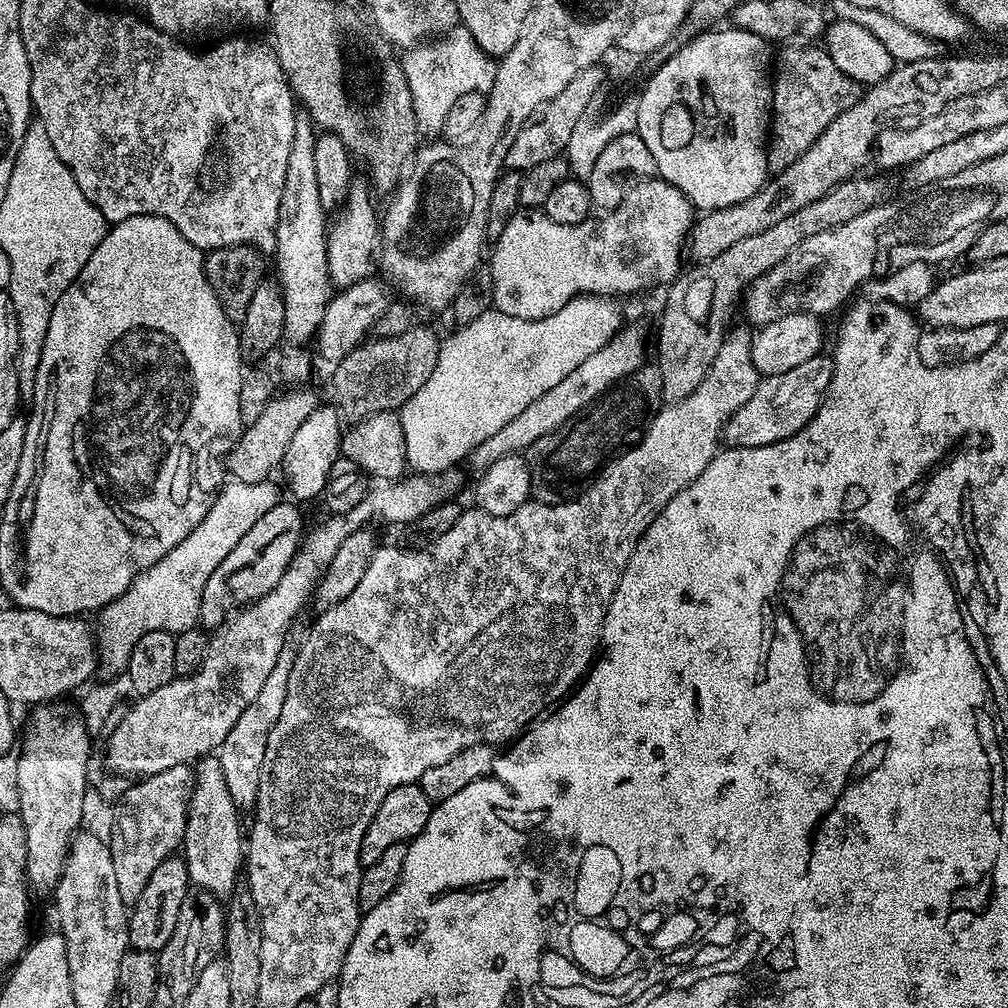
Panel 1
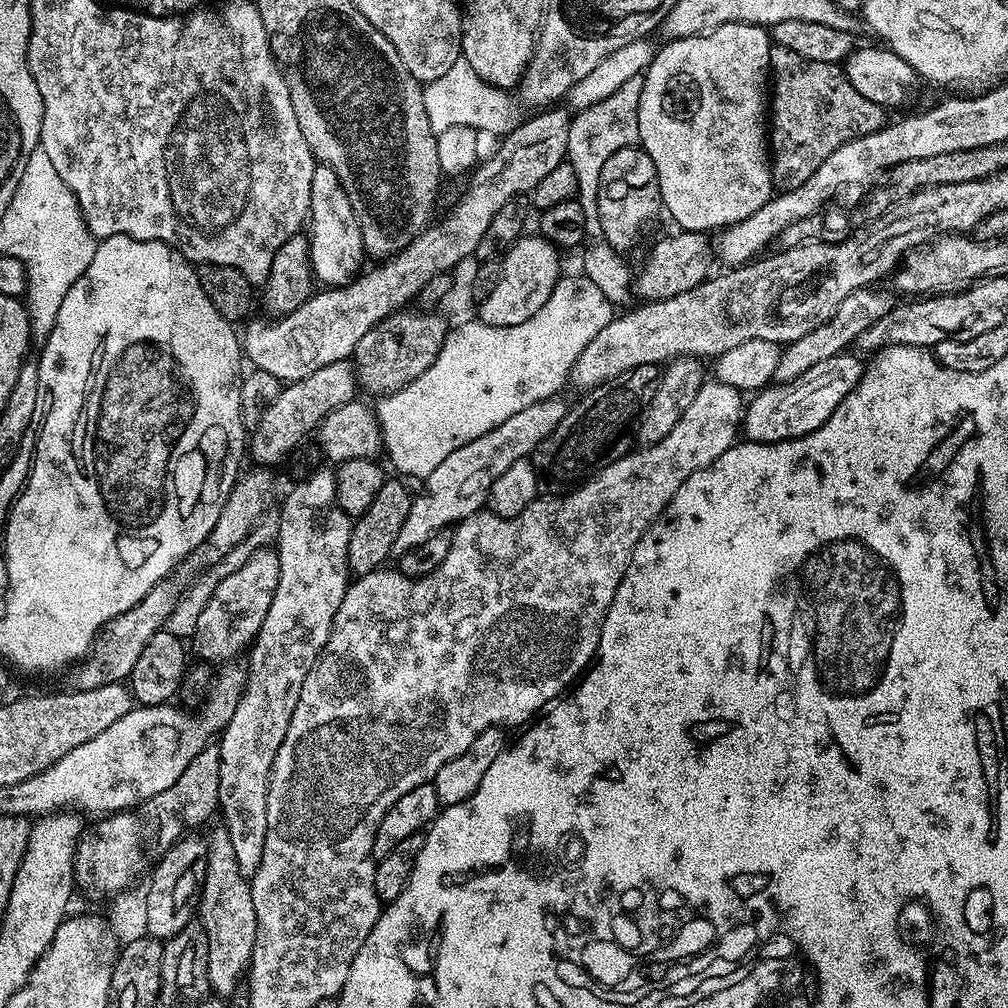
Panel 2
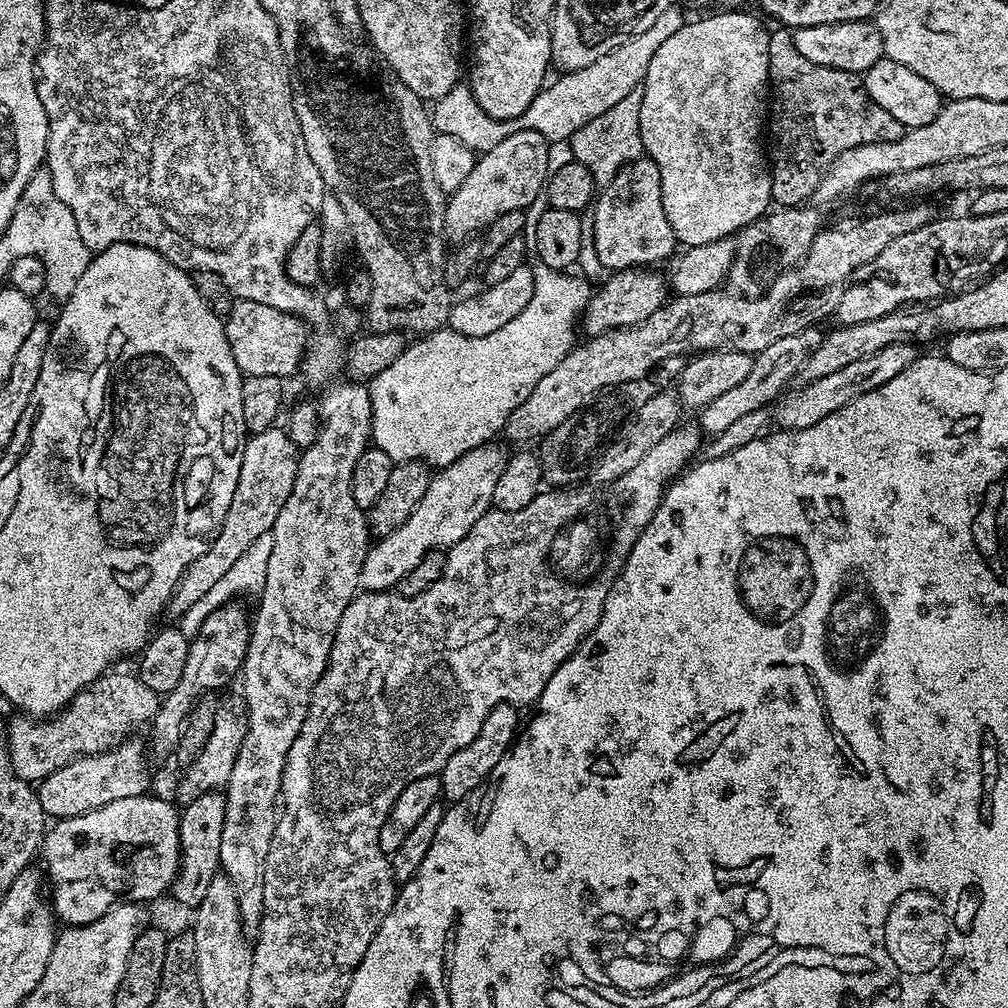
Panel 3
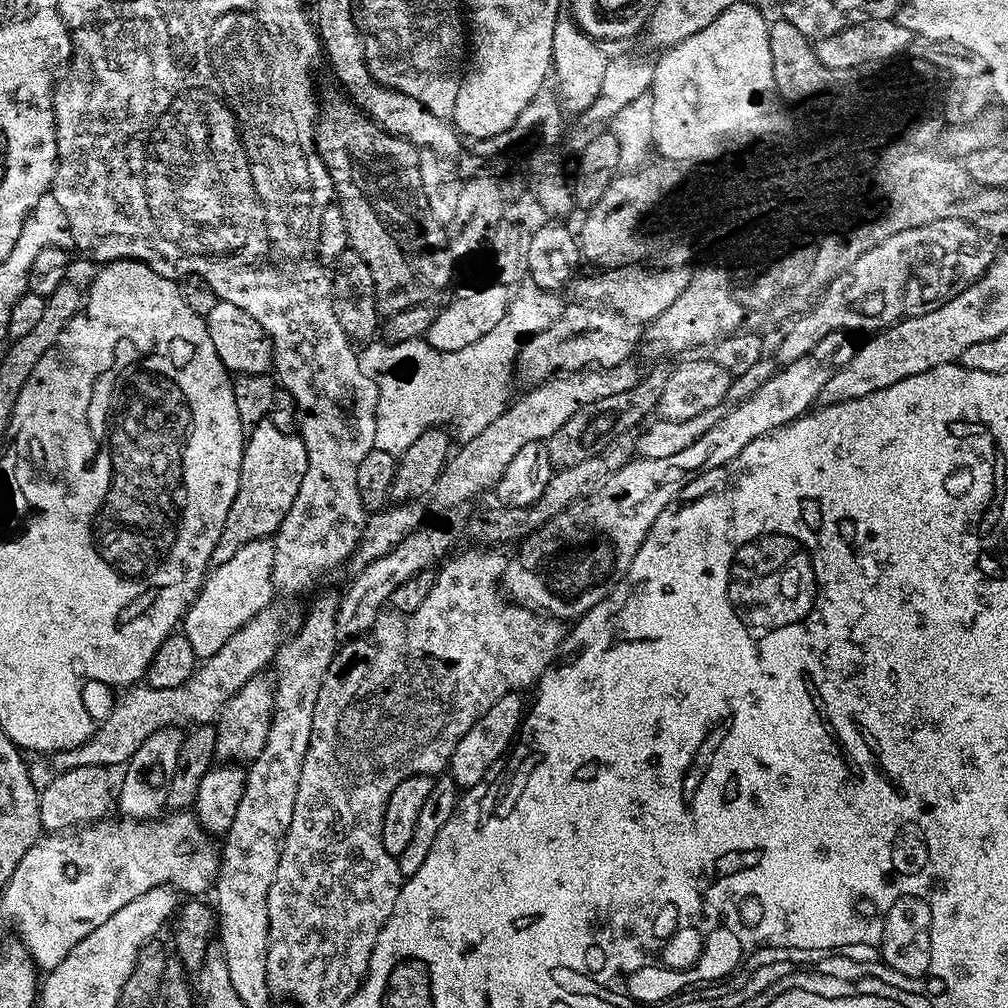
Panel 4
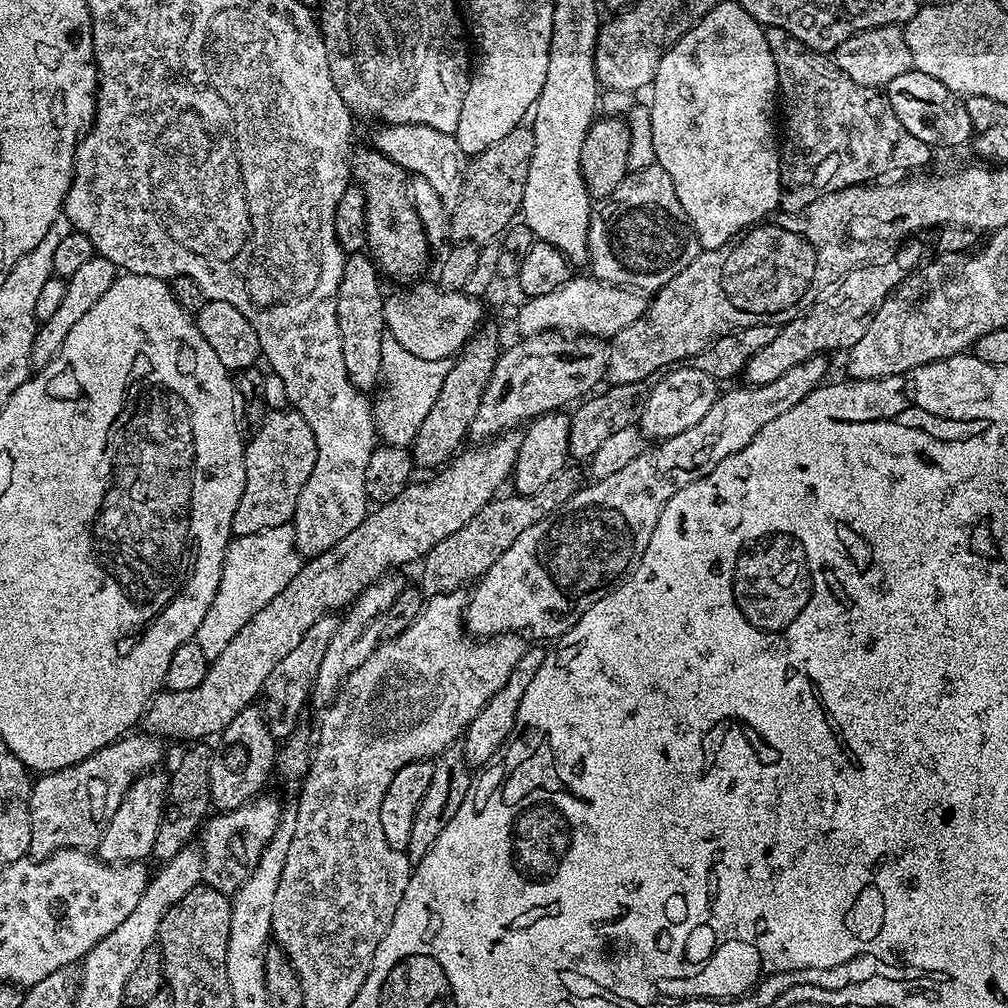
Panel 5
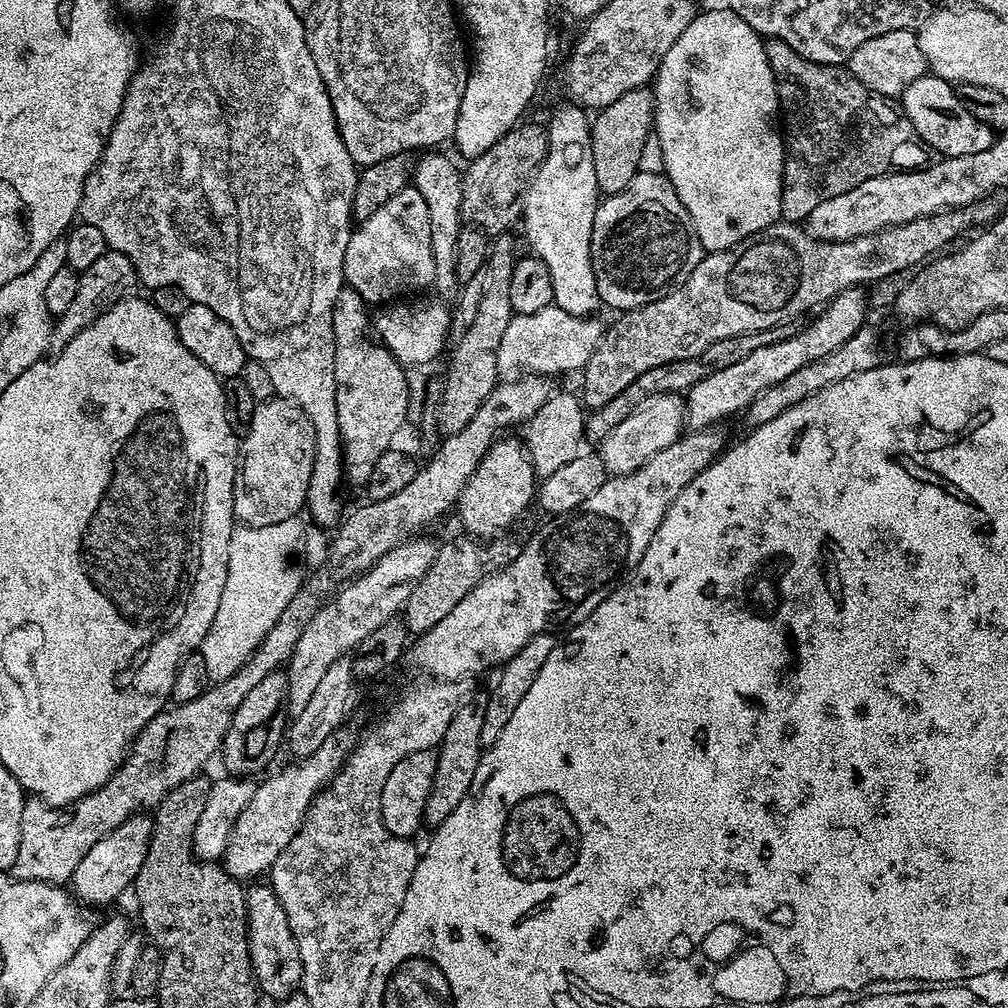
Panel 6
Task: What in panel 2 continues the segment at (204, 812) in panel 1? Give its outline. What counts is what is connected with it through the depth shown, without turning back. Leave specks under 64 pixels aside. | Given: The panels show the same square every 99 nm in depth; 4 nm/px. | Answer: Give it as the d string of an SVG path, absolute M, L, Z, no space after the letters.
M216 826L212 833L207 833L206 874L200 886L198 897L198 922L204 927L206 946L208 947L208 987L217 997L228 998L241 987L242 977L247 973L252 962L252 951L256 941L256 915L252 901L252 886L249 877L238 870L238 858L234 856L234 846L230 843L228 831L223 826Z

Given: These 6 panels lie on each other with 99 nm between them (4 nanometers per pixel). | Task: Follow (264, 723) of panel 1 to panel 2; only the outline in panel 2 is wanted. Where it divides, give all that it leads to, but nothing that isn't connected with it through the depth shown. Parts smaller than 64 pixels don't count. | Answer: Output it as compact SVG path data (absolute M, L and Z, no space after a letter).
M329 467L310 473L301 484L294 485L292 493L285 498L284 505L280 508L280 529L276 532L274 544L280 563L278 590L274 594L274 602L270 602L270 610L266 610L266 622L262 622L247 653L248 680L244 683L244 693L238 702L238 710L234 710L234 718L230 718L218 737L218 812L221 817L224 815L222 826L228 831L230 843L234 846L238 870L249 878L258 870L262 862L262 846L266 846L266 798L274 754L278 754L278 746L282 746L282 738L286 738L286 726L290 726L294 706L298 706L302 682L306 674L310 674L310 666L314 666L320 651L326 646L334 614L338 614L338 606L342 606L342 598L350 583L348 547L353 517L347 516L341 508L336 507L335 502L336 473Z

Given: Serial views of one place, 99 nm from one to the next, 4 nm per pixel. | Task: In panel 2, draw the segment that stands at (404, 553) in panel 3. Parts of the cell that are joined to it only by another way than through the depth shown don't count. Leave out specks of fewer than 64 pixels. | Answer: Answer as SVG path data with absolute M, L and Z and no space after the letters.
M560 398L534 402L534 406L526 406L526 410L518 410L518 414L506 418L502 426L486 430L482 438L474 438L466 442L466 446L458 446L454 454L449 454L429 476L423 477L424 489L415 493L410 514L406 514L406 522L402 522L402 530L398 530L393 553L410 550L426 542L432 532L455 526L481 511L488 503L488 491L494 478L498 478L512 463L531 457L558 422L562 422L565 411L566 404Z

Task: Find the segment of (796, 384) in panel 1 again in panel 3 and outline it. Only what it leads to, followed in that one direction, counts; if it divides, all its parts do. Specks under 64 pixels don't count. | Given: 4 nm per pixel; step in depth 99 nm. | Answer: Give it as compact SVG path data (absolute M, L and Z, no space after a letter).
M912 342L891 344L882 350L878 350L878 354L870 354L870 358L850 362L850 366L842 366L842 370L838 370L834 374L826 374L826 378L807 381L802 386L804 388L798 392L794 392L790 396L789 394L785 395L775 401L775 427L789 432L806 430L806 426L814 426L814 422L822 422L826 418L826 414L840 412L842 406L853 403L856 397L882 387L886 382L890 382L890 378L894 378L894 374L900 374L902 370L906 370L906 366L910 366L910 362L916 360L918 355L916 348L917 345Z

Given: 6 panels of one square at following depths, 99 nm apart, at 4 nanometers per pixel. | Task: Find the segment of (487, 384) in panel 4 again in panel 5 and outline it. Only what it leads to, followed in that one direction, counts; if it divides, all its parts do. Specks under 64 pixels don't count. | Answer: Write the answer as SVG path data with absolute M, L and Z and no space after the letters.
M385 334L382 338L380 358L380 397L374 400L372 419L376 422L376 435L385 444L393 444L399 448L408 448L418 434L418 426L422 426L422 418L430 414L430 406L434 406L434 398L438 398L438 390L442 390L442 382L450 367L448 360L427 360L410 354L392 336Z

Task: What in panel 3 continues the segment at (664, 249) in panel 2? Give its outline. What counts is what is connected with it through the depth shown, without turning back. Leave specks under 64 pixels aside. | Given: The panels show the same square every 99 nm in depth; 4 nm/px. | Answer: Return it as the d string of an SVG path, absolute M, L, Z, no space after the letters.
M651 267L621 268L613 271L595 289L591 302L584 309L582 328L588 331L589 337L600 336L614 328L626 328L630 324L640 324L650 314L664 307L670 296L670 288L662 277Z

